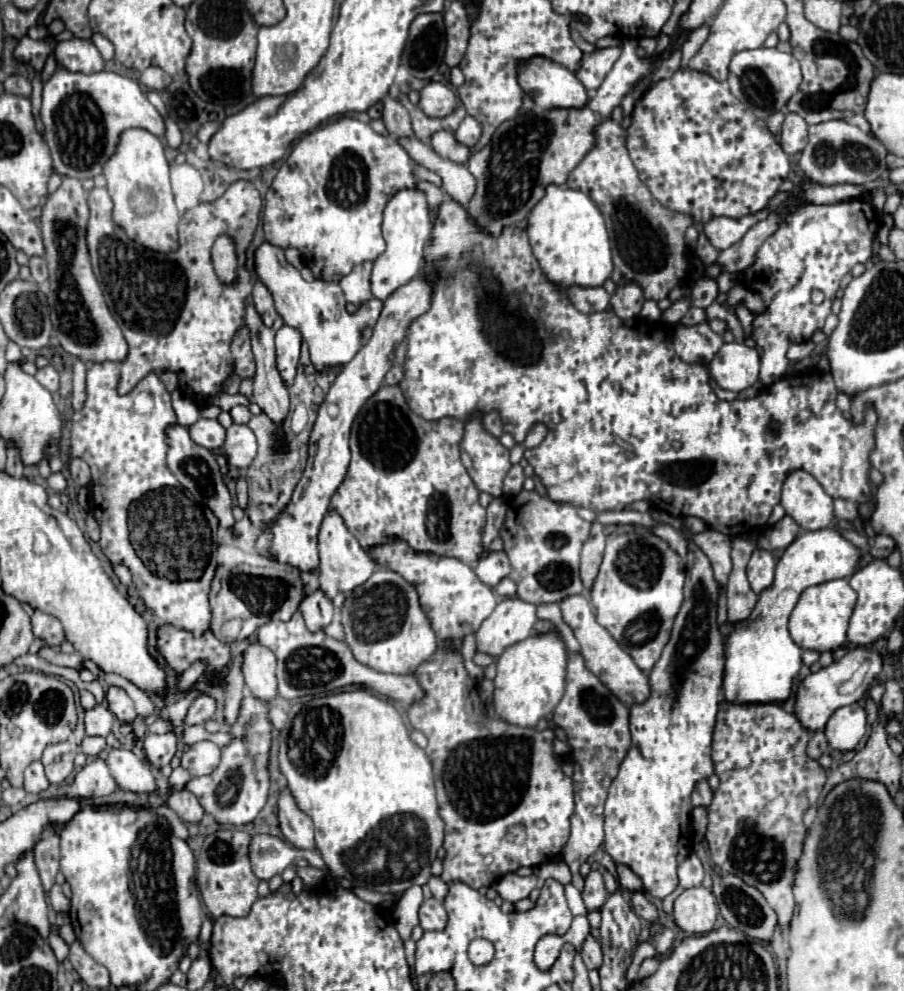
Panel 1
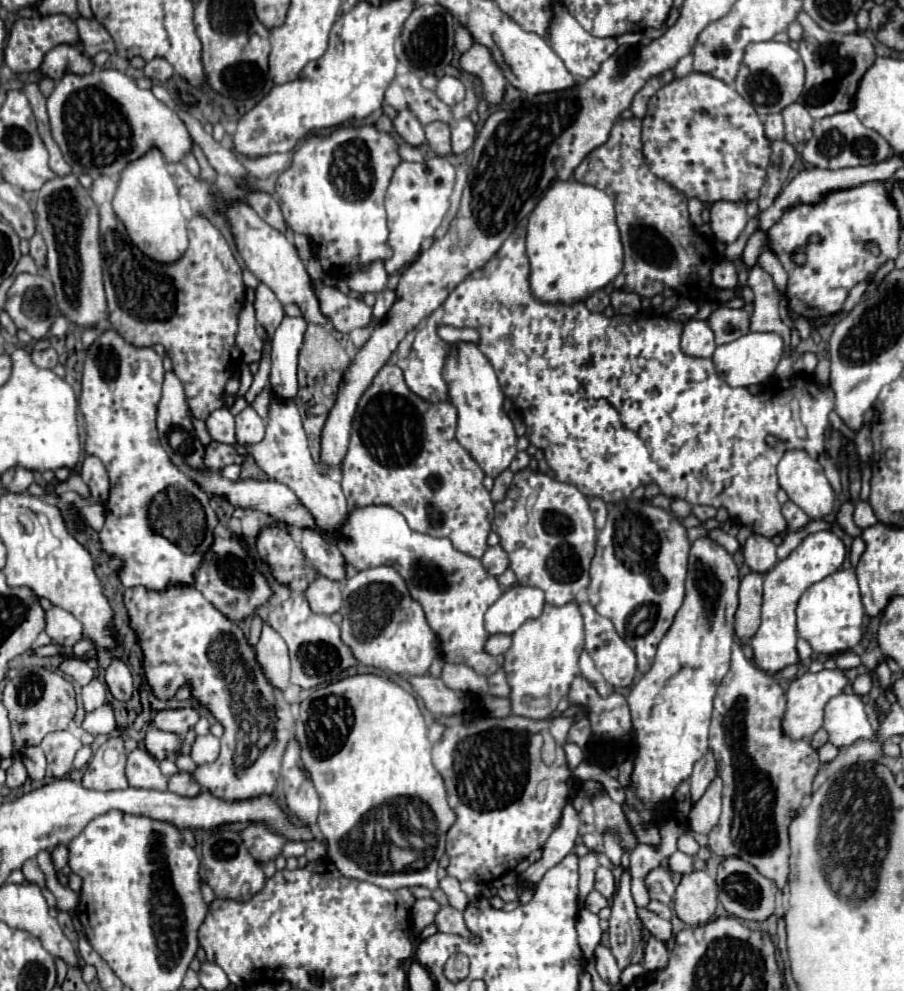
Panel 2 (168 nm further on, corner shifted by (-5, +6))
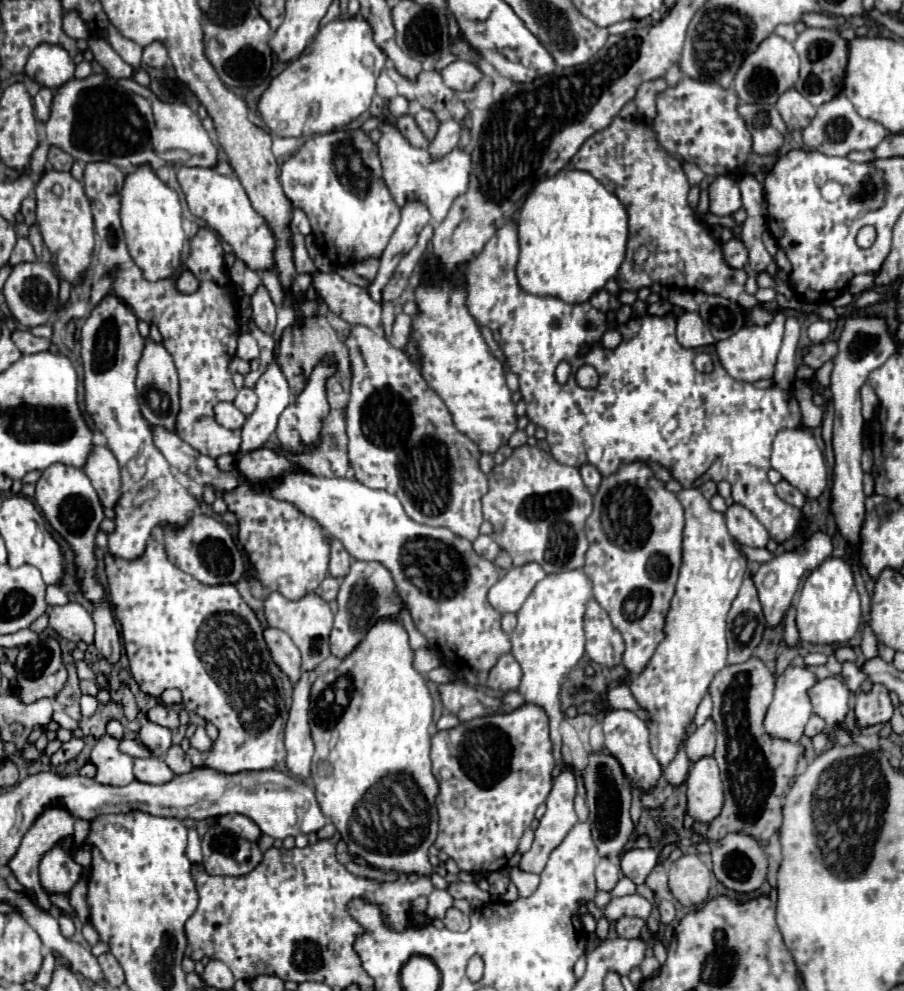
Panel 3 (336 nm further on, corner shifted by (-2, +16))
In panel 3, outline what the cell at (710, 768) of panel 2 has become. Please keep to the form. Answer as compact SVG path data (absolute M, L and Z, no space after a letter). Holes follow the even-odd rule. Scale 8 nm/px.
M708 718L702 726L696 728L696 732L686 742L686 752L692 762L704 756L714 754L714 742L716 742L716 724L712 718Z

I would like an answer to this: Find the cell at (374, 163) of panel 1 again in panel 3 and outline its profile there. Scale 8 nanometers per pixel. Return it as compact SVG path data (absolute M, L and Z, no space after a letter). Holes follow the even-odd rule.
M334 130L310 138L282 164L280 182L292 206L306 212L318 248L336 266L380 258L400 222L400 206L382 180L378 148L362 130Z

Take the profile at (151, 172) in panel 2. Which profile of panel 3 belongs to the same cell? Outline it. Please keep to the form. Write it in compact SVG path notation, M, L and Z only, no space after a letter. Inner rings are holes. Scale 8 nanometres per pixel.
M144 164L126 176L120 196L122 196L122 208L120 208L122 230L134 264L144 272L144 278L152 282L174 276L180 268L182 250L186 242L182 230L182 208L178 194L170 186L166 186L148 164Z

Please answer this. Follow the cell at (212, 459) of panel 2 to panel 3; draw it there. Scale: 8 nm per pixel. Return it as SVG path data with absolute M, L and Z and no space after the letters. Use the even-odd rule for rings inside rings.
M88 162L84 168L84 192L92 204L92 214L94 214L94 226L96 226L96 234L100 238L100 254L98 260L100 264L106 268L106 272L114 272L116 280L112 284L112 294L120 296L124 302L128 302L128 306L134 310L138 320L146 320L146 322L154 322L162 334L162 344L168 350L168 354L172 356L176 368L178 368L178 376L180 376L180 412L176 416L176 434L188 442L194 450L198 450L204 456L210 458L218 458L222 454L238 454L240 448L240 432L236 430L228 430L224 426L220 426L214 418L214 406L222 400L234 400L236 396L236 388L232 384L232 374L228 370L228 364L236 352L236 336L238 336L238 322L236 322L236 304L232 302L230 296L230 278L228 272L224 268L224 250L216 238L216 234L208 228L200 228L198 234L188 242L190 244L190 254L184 260L182 266L190 268L198 280L200 280L200 288L198 292L194 292L192 296L180 294L176 290L176 280L174 278L166 278L166 280L158 280L158 282L148 282L144 280L140 268L132 262L126 244L124 244L124 234L120 228L120 188L124 184L124 172L120 168L116 168L114 164L108 162Z

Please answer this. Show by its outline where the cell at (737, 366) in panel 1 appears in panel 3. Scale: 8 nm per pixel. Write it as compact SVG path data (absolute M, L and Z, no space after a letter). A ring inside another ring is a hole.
M778 312L768 326L744 326L730 338L716 342L716 352L720 356L724 370L734 380L740 380L740 382L758 382L758 380L772 378L776 356L778 356L782 336L784 336L784 320L786 320L784 312Z

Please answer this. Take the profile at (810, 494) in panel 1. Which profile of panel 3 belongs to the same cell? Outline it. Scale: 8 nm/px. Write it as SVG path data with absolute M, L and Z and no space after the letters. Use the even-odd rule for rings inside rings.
M784 428L776 434L772 442L772 468L782 474L794 488L798 488L806 498L818 498L828 482L826 464L814 436L804 428Z

